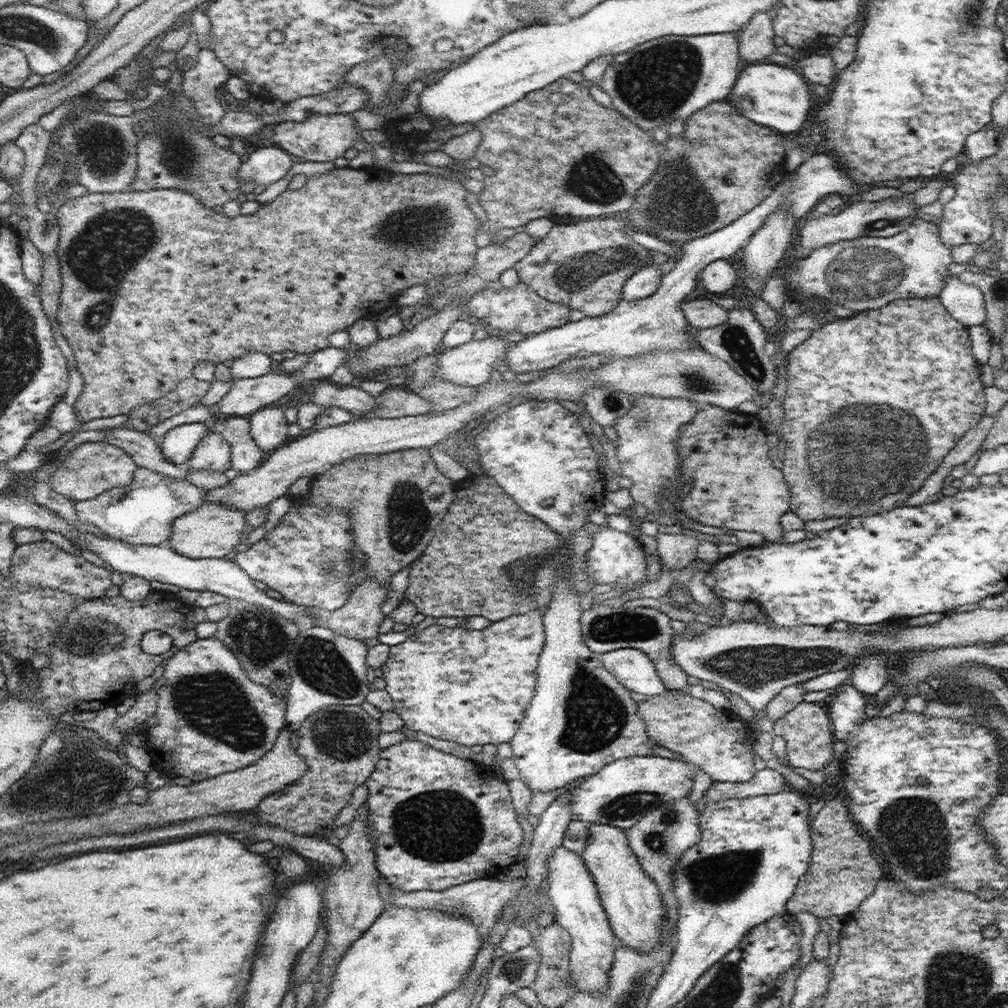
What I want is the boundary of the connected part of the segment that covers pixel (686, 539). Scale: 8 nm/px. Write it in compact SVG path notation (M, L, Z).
M686 532L679 534L658 533L658 555L664 567L676 572L686 569L697 559L697 546L702 540Z

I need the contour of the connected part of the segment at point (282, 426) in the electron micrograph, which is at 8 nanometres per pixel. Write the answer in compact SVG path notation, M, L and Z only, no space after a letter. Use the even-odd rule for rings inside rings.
M282 406L262 408L247 417L250 436L262 452L278 449L290 441L289 424Z

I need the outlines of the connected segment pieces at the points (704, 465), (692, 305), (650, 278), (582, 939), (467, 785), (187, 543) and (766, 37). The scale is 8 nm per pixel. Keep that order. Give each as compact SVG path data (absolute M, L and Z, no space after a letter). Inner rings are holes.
M714 405L703 406L694 419L678 432L678 471L679 478L675 486L690 484L690 493L682 500L680 509L699 524L718 526L746 532L760 532L766 541L787 544L782 539L781 519L790 511L791 497L783 472L773 466L768 458L768 436L765 426L757 416L741 413L738 410L726 410Z
M693 299L684 301L681 309L693 331L700 328L720 326L727 318L729 311L712 299Z
M657 263L641 268L624 283L622 299L632 302L653 296L662 279L660 265Z
M564 845L554 848L547 858L547 869L544 888L556 910L556 922L570 936L570 980L576 983L580 992L603 995L610 980L610 968L614 964L615 950L619 943L602 908L596 883L582 857Z
M408 737L402 743L383 748L374 772L364 784L369 790L367 836L375 844L376 866L389 888L406 892L443 891L476 879L494 879L507 871L520 854L524 831L516 819L509 783L497 779L492 766L460 759Z
M202 503L198 508L173 520L168 545L187 558L228 558L233 556L236 544L245 540L245 534L245 511L218 503Z
M768 12L754 14L752 20L748 21L748 25L740 33L740 59L744 62L754 62L774 54L777 46L774 45L775 32L772 22Z

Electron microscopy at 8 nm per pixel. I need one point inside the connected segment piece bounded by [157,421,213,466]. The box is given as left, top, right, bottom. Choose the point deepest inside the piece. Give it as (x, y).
(178, 444)

